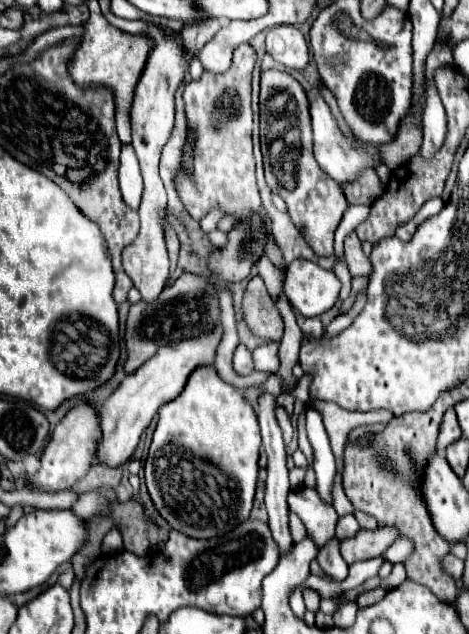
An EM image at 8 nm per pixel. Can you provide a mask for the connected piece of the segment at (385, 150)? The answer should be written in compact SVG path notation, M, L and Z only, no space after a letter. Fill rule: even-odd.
M414 115L404 117L396 139L380 147L380 159L388 169L396 169L404 165L410 157L414 157L420 151L420 145L422 145L422 119Z

